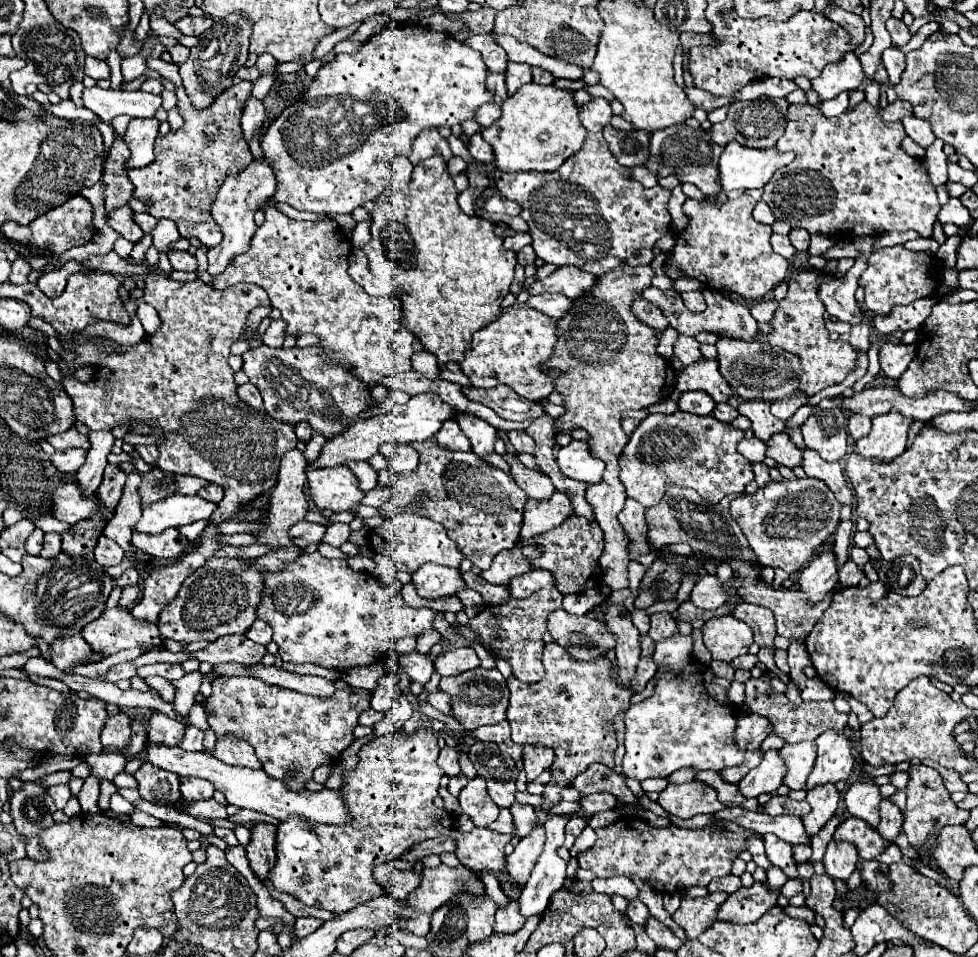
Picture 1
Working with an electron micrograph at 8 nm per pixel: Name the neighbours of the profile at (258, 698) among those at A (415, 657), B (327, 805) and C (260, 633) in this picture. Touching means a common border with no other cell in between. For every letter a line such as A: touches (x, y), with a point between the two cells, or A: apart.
A: apart
B: touches (281, 779)
C: apart

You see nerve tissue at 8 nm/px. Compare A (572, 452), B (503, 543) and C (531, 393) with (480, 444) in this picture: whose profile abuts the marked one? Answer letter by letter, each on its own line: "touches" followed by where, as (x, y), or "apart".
A: apart
B: touches (476, 453)
C: apart

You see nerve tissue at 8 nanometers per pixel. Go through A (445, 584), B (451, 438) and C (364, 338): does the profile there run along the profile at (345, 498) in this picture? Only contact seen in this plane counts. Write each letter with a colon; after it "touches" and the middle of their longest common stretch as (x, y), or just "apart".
A: apart
B: apart
C: apart

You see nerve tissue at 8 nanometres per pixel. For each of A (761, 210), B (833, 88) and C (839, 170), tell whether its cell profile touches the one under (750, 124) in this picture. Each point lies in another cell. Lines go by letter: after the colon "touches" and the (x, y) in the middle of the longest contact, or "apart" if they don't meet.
A: apart
B: apart
C: touches (785, 125)

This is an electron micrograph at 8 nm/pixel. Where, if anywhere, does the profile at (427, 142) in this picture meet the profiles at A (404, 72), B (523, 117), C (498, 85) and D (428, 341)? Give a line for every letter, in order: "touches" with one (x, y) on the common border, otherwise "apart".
A: touches (416, 135)
B: apart
C: apart
D: touches (431, 156)

